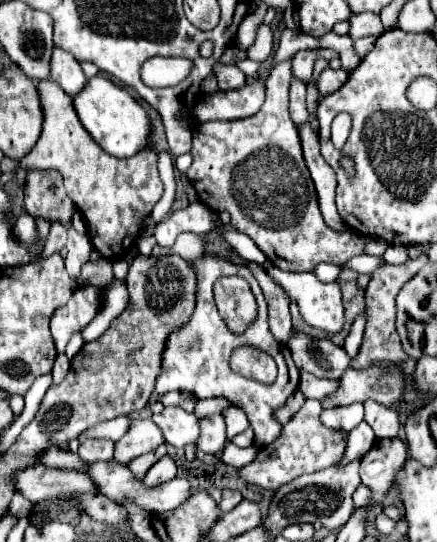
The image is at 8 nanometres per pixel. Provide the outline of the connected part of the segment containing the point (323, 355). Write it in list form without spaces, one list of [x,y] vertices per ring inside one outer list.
[[[292,329],[292,337],[286,347],[290,349],[296,367],[304,373],[312,373],[314,377],[340,379],[348,369],[348,353],[330,339],[314,339],[304,331]]]

